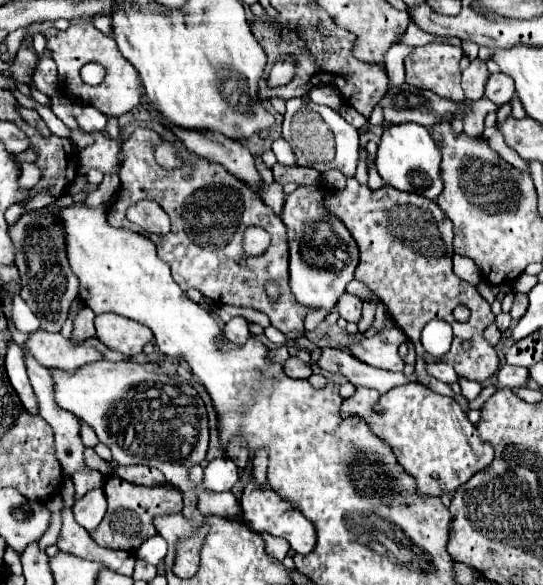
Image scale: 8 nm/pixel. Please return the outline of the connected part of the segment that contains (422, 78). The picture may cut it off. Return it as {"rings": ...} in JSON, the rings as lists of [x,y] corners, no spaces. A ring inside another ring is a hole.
{"rings":[[[440,42],[418,46],[404,60],[406,82],[416,88],[436,92],[438,96],[446,96],[454,102],[464,102],[466,96],[460,86],[460,58],[460,46]]]}

